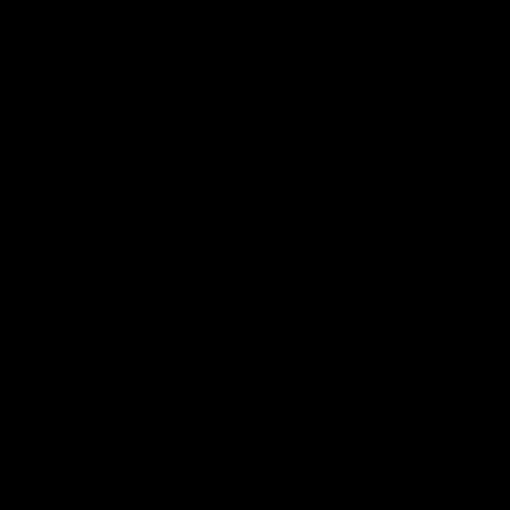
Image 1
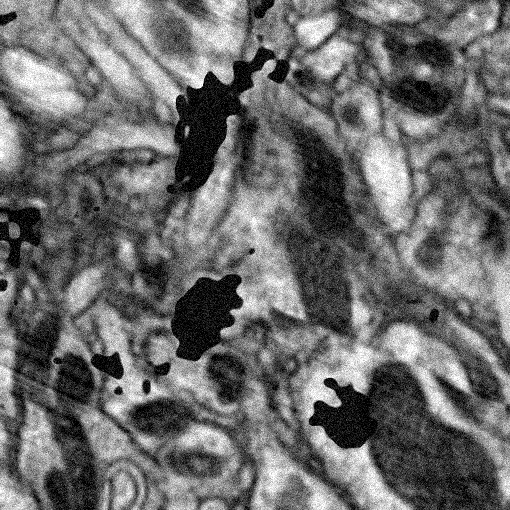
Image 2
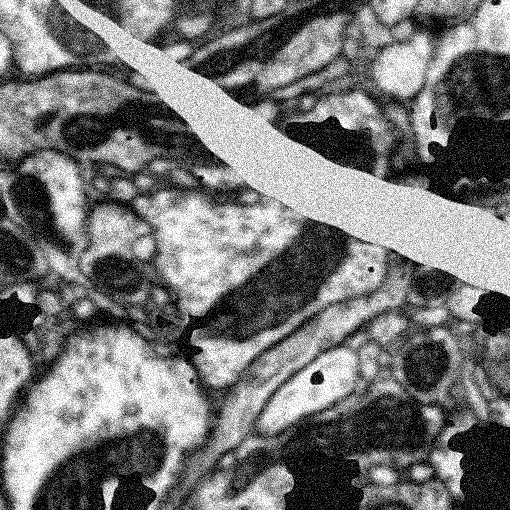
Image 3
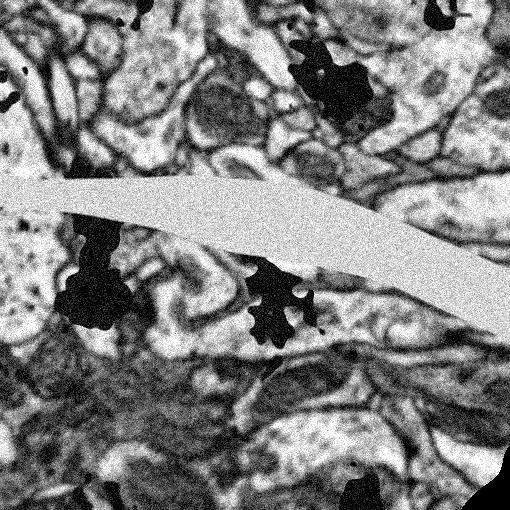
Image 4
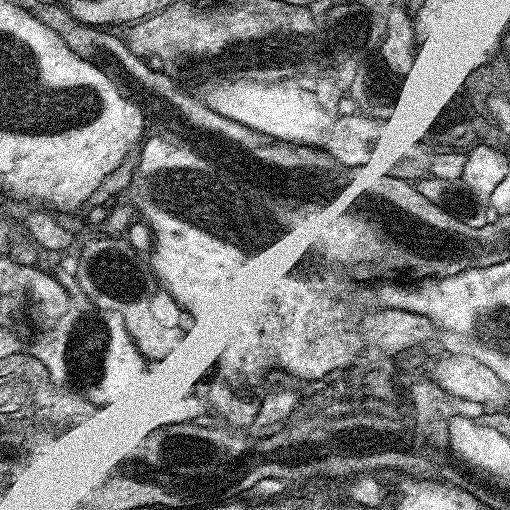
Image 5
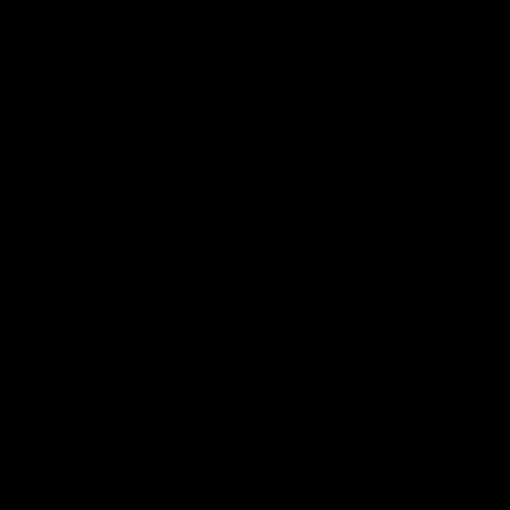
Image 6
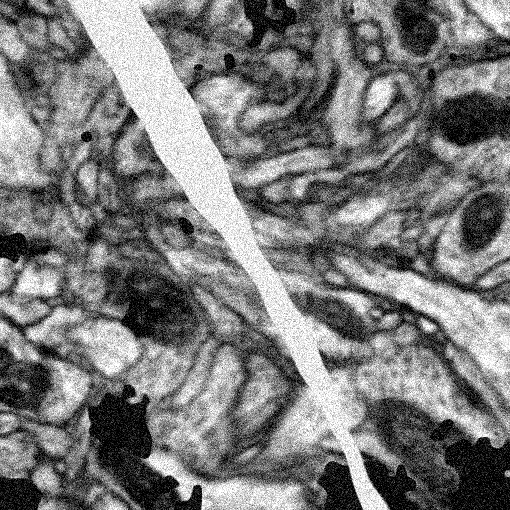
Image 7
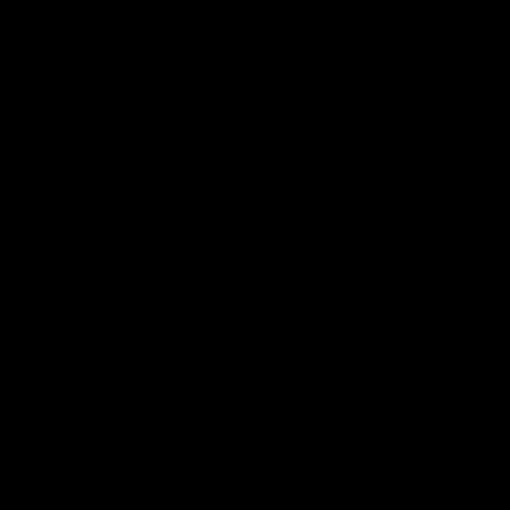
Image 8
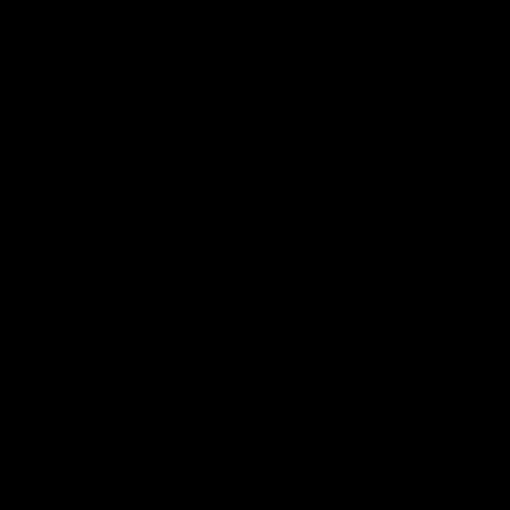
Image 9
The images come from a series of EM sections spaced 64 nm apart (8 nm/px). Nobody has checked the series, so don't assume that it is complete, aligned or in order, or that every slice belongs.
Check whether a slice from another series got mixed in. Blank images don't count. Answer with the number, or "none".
4

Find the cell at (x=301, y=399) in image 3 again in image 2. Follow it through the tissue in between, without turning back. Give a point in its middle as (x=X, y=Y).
(x=388, y=179)

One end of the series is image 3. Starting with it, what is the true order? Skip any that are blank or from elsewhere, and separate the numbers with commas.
3, 5, 2, 7

